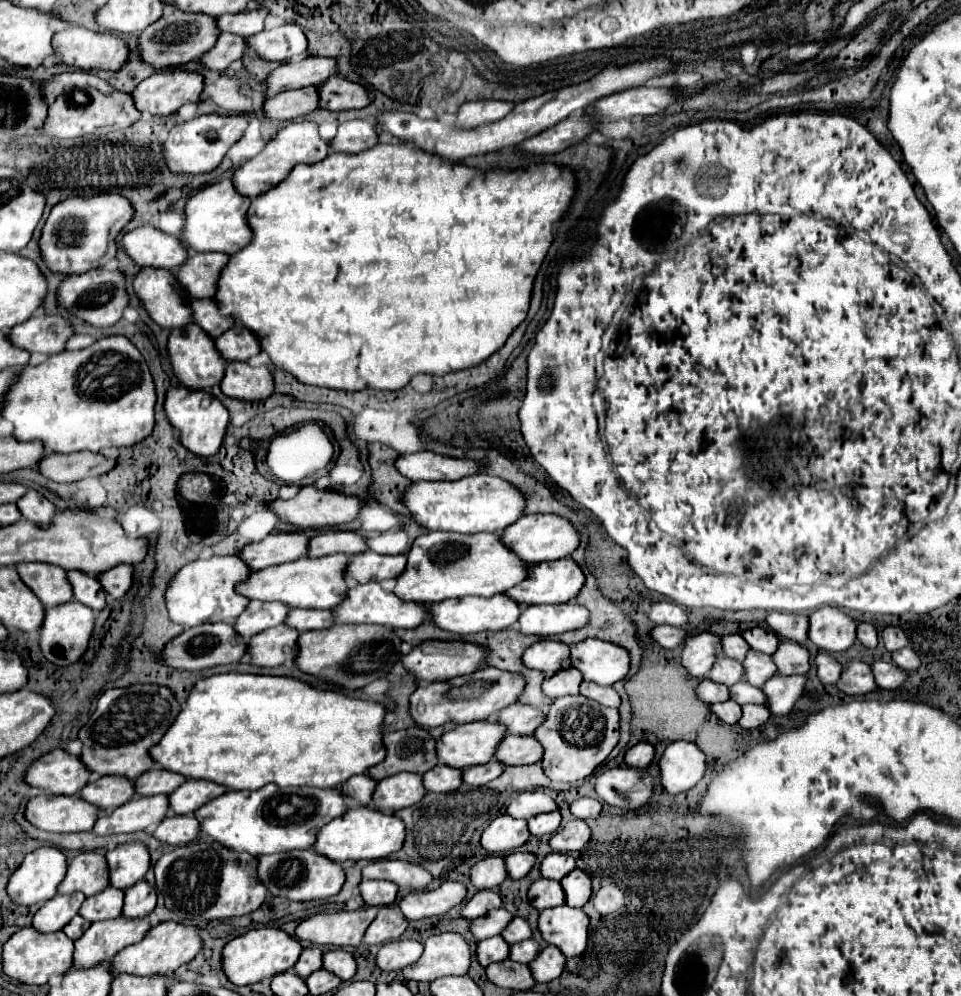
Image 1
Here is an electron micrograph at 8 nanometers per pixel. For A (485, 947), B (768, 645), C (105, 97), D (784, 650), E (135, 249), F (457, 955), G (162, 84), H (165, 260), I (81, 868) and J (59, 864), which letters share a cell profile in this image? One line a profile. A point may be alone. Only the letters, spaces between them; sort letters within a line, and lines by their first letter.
A
B
C
D
E H
F
G
I
J

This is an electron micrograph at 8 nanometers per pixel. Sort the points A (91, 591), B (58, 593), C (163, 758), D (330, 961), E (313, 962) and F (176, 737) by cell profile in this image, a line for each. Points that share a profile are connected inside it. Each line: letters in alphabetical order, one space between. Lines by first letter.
A
B
C F
D
E

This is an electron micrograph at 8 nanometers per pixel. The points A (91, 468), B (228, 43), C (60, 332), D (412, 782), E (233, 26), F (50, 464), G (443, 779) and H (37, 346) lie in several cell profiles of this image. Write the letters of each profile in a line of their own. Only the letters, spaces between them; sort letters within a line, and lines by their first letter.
A F
B
C H
D
E
G

